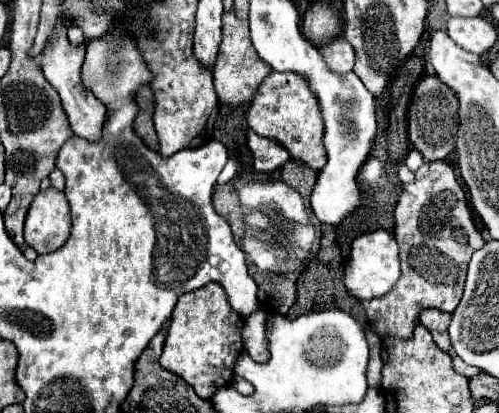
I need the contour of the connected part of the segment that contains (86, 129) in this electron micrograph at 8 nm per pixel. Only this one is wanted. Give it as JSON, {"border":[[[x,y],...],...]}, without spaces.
{"border":[[[57,30],[57,38],[41,54],[41,70],[47,78],[47,82],[59,92],[63,110],[65,110],[65,114],[69,118],[69,124],[71,124],[71,130],[81,138],[99,140],[101,126],[103,126],[103,120],[105,120],[105,106],[89,90],[85,90],[85,86],[81,84],[79,74],[81,74],[83,58],[85,58],[85,44],[83,46],[73,46],[73,44],[69,44],[65,30]]]}

